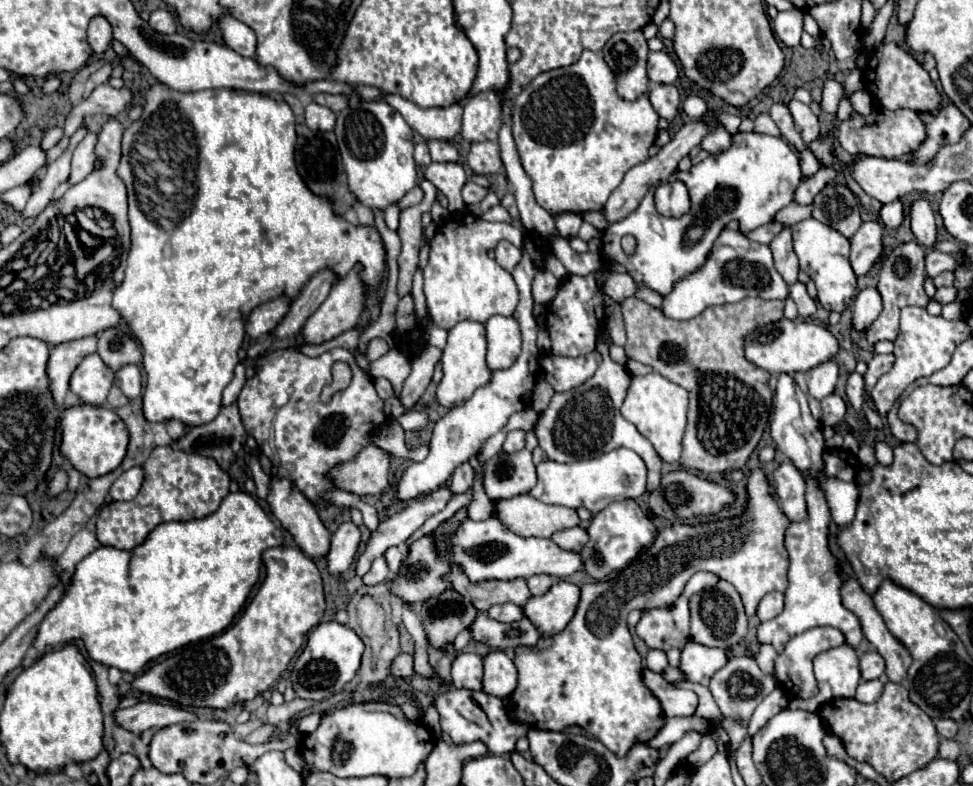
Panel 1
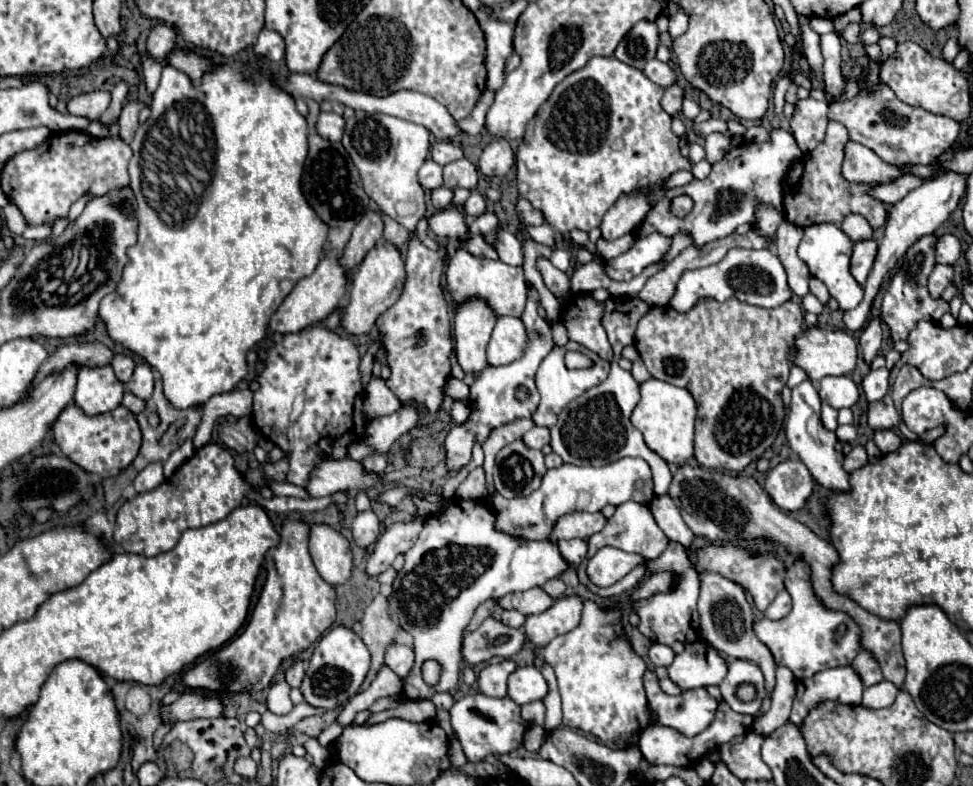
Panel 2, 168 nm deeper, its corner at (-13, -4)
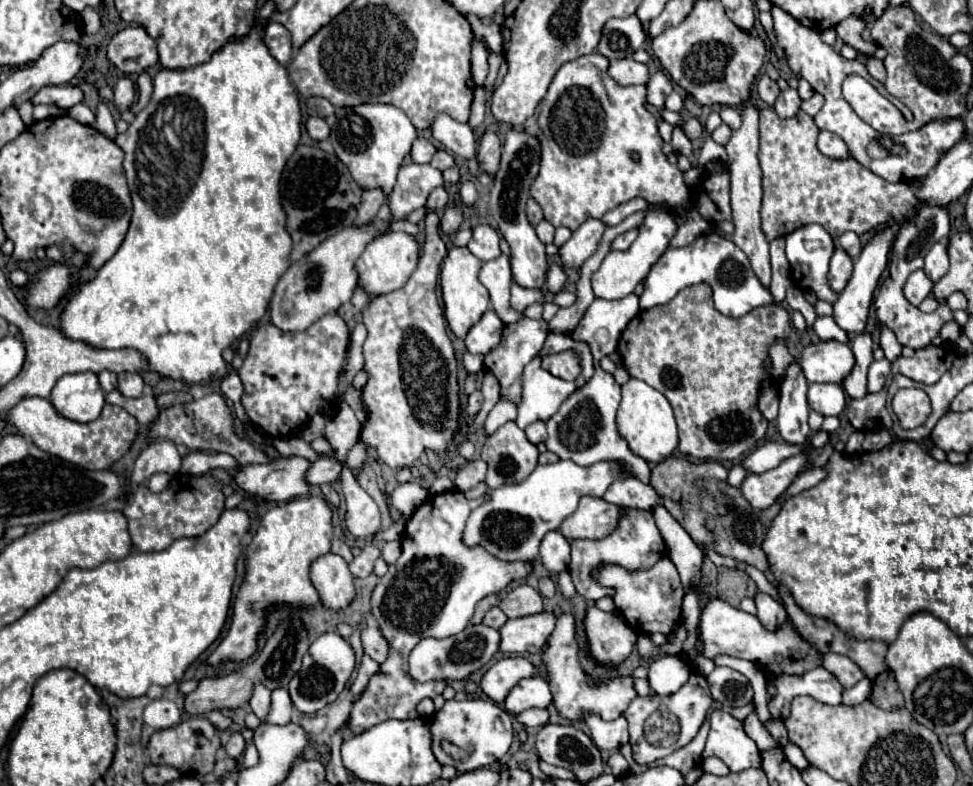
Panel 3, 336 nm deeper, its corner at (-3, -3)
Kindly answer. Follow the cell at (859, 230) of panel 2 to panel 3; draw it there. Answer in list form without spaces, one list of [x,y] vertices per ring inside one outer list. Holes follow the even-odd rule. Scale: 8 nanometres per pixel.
[[[853,231],[843,233],[843,235],[839,237],[839,243],[841,243],[841,247],[843,247],[843,249],[853,257],[853,259],[859,257],[859,253],[861,253],[861,243],[859,243],[857,233],[853,233]]]

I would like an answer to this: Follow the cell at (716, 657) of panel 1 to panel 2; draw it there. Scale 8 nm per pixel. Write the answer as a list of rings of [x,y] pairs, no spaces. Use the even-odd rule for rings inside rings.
[[[699,640],[693,644],[685,644],[685,650],[675,656],[673,664],[667,670],[669,678],[681,690],[717,686],[727,674],[727,666],[721,656],[711,646]]]

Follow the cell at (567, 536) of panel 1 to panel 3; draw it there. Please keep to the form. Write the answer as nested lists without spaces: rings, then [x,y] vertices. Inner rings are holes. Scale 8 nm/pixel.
[[[549,531],[541,541],[539,557],[549,571],[565,571],[569,565],[569,541],[559,531]]]

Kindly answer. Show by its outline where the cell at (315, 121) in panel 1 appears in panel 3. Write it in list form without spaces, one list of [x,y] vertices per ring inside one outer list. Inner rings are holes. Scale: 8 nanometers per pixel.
[[[309,117],[305,127],[307,127],[307,133],[313,141],[323,141],[329,137],[329,125],[321,117]]]

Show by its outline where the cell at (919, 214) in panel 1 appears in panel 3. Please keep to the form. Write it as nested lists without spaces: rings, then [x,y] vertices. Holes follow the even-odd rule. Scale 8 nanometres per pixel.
[[[935,243],[931,251],[925,255],[925,271],[931,277],[931,281],[941,279],[947,273],[949,267],[949,257],[947,257],[947,245],[945,243]]]

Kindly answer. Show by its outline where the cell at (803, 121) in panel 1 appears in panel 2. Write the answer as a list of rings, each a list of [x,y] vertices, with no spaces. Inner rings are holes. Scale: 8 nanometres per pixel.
[[[805,98],[797,100],[795,112],[791,116],[791,132],[801,148],[801,152],[813,150],[823,138],[827,128],[827,102]]]

